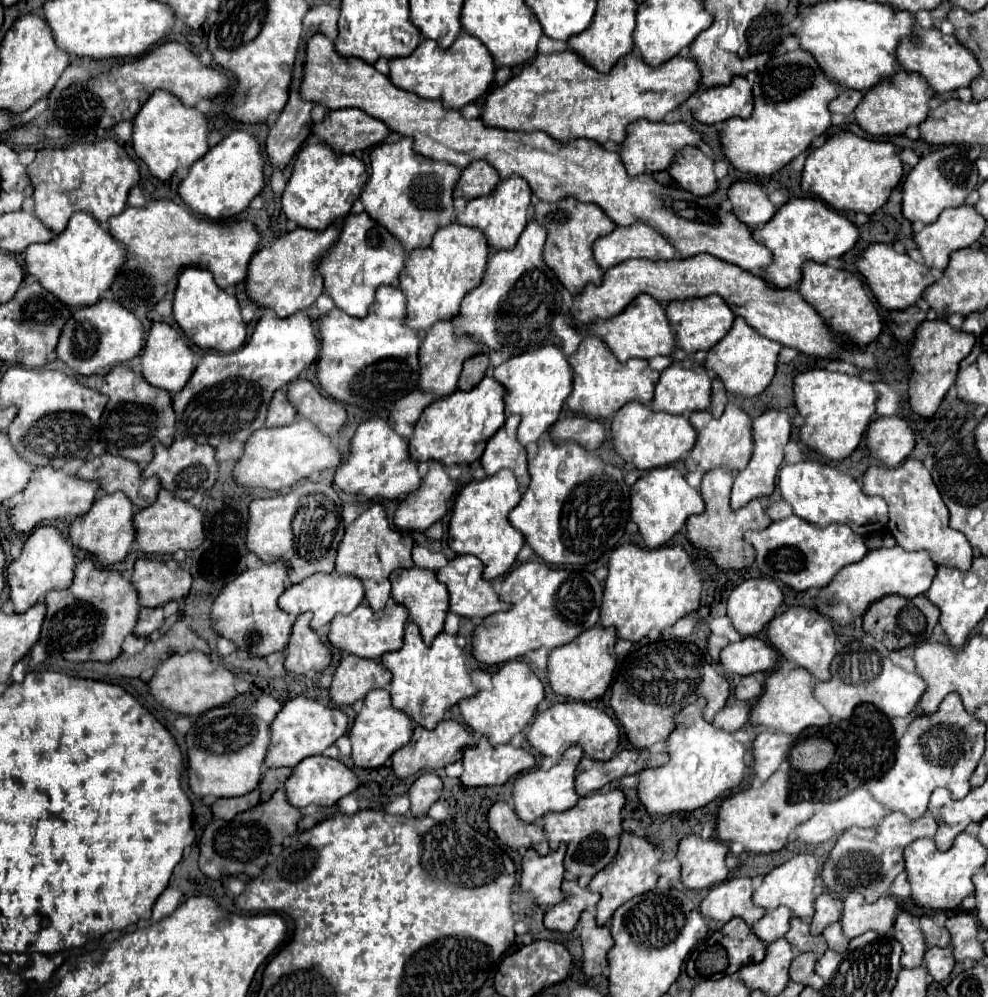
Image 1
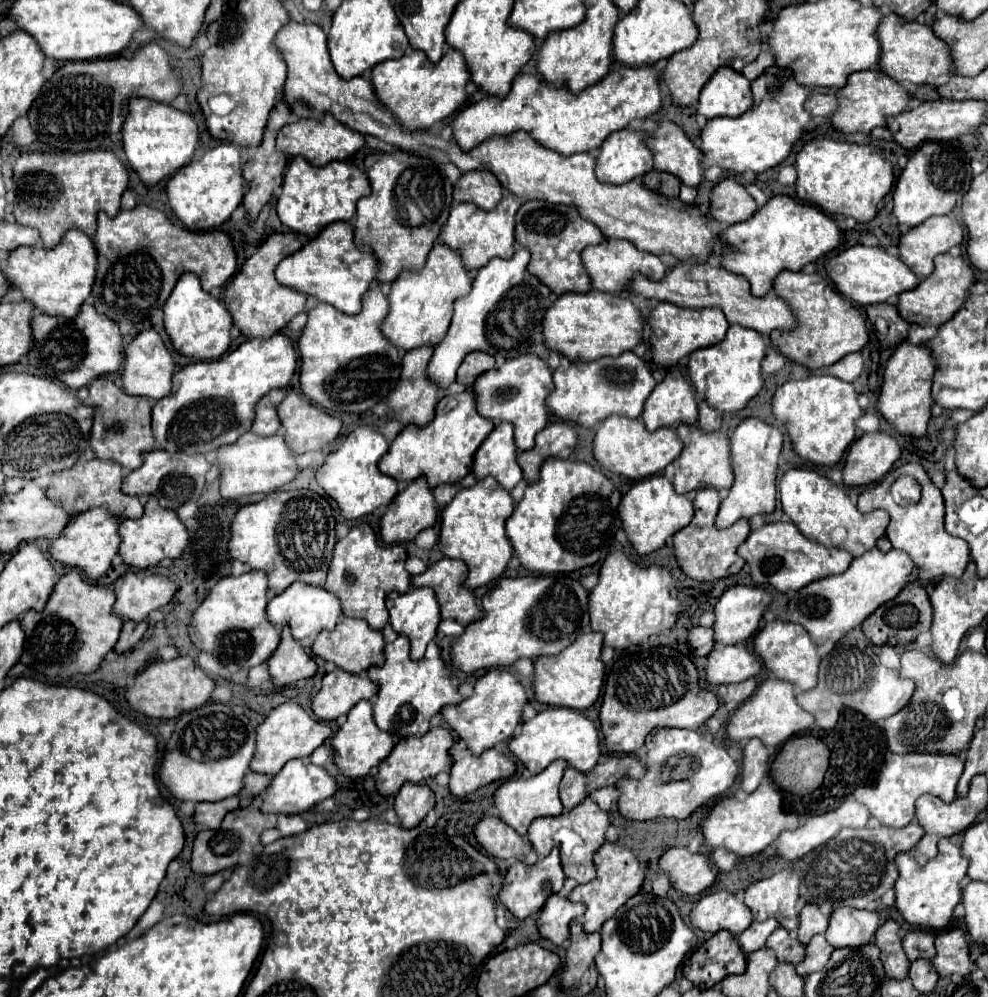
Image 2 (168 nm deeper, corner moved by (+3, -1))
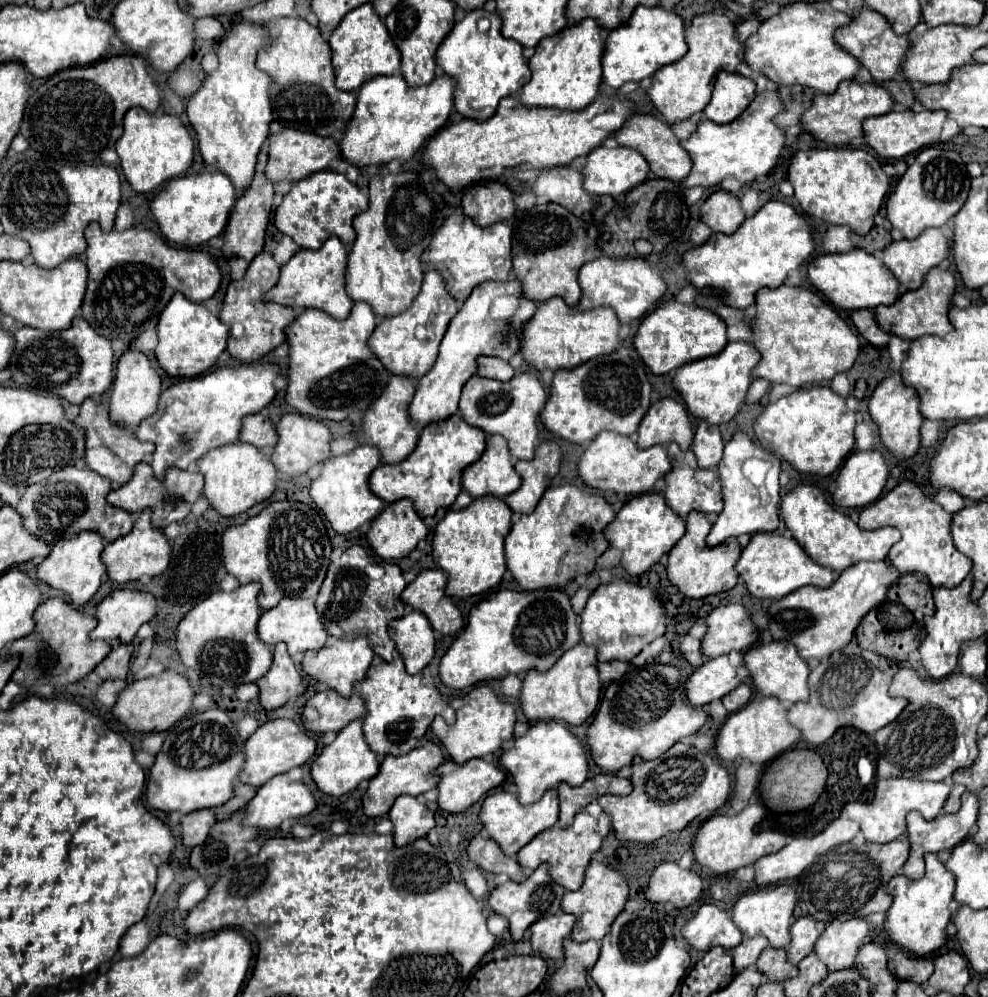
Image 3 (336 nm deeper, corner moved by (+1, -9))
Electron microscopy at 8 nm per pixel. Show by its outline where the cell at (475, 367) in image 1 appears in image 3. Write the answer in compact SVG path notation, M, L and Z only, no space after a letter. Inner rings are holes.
M479 358L479 368L477 368L479 376L485 378L495 378L495 380L511 380L515 370L509 366L509 362L501 360L501 358Z

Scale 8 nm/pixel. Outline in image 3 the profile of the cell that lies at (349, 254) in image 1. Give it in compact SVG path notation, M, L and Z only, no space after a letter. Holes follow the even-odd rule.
M329 238L319 250L295 252L291 260L281 266L279 282L265 294L265 298L269 298L269 302L285 306L317 308L335 320L345 320L353 306L353 300L345 292L345 268L347 268L347 248L341 244L339 238Z

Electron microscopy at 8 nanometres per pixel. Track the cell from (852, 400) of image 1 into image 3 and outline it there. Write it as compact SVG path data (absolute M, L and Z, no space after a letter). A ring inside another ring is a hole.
M809 386L791 392L769 404L755 420L755 436L759 444L779 454L797 472L803 474L833 474L855 446L855 412L845 406L845 400L829 386Z

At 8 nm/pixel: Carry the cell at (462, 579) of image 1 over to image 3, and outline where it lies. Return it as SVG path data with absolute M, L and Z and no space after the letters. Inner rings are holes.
M423 570L401 592L401 600L423 612L433 630L443 636L455 636L463 630L463 616L449 596L445 596L447 574L443 570Z

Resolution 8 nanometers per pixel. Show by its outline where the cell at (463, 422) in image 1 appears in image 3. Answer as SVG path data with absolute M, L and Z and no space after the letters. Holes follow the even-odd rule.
M453 414L447 420L429 424L421 430L415 450L399 464L381 464L373 470L369 478L369 488L377 498L391 504L401 498L409 498L421 518L435 516L439 508L449 508L457 494L461 492L461 474L463 470L477 462L485 450L485 434L469 426L461 416Z

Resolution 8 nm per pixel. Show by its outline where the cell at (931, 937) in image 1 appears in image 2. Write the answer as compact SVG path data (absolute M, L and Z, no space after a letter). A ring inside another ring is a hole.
M911 930L905 934L903 938L903 946L907 950L907 958L909 960L917 960L917 958L933 958L935 956L935 946L933 946L933 932L927 930Z

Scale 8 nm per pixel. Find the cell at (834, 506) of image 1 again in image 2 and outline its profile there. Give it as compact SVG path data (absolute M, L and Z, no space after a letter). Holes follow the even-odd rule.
M789 468L783 478L779 480L779 492L781 492L781 506L783 512L791 518L791 522L805 534L815 538L817 542L825 546L833 546L831 530L837 526L843 526L847 530L845 548L853 556L861 556L863 552L875 548L877 538L885 536L885 528L889 522L889 514L885 510L873 510L873 512L859 512L857 506L853 506L851 498L843 488L833 484L829 478L817 474L815 470L805 468Z

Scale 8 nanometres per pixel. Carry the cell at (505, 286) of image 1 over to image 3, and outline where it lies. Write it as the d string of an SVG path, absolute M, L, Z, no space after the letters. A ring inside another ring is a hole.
M511 278L507 282L487 282L483 286L479 286L477 290L473 290L473 294L465 300L465 304L461 306L461 310L457 312L457 316L451 320L447 334L439 346L439 356L437 362L433 364L433 368L417 382L417 390L415 396L409 404L409 414L411 420L423 428L427 424L445 420L449 416L453 416L457 412L457 404L459 404L459 396L461 396L461 388L463 384L475 374L477 370L477 358L483 356L497 356L503 360L509 360L513 354L519 352L519 342L521 342L521 328L525 326L525 322L529 322L529 318L535 314L537 306L531 300L525 300L521 294L521 282L517 278Z

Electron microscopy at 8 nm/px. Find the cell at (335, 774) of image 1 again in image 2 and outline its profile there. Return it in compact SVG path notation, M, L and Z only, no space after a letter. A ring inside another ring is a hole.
M291 760L283 766L283 770L273 778L271 786L263 794L263 812L275 814L303 814L317 806L317 802L331 798L337 792L335 778L321 766L307 764L303 760Z

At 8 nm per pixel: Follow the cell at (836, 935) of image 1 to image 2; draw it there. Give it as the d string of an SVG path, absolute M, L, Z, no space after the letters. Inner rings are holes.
M823 934L815 936L809 944L807 944L807 958L805 962L797 964L799 968L799 974L807 976L811 972L817 972L817 970L823 970L823 966L829 962L831 958L831 952L833 952L833 946L825 940Z

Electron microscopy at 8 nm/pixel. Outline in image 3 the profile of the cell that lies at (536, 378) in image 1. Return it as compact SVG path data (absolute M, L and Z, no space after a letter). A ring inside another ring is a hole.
M517 374L509 382L499 382L491 378L473 376L467 380L459 400L459 416L471 426L483 430L485 434L499 434L507 440L509 454L515 460L533 460L535 440L537 440L537 416L543 410L547 396L541 382L529 374Z

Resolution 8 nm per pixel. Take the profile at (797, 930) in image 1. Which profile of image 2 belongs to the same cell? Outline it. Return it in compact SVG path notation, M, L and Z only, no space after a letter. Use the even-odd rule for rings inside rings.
M779 928L771 934L771 938L767 940L767 948L775 950L781 962L799 964L805 960L805 946L785 928Z

